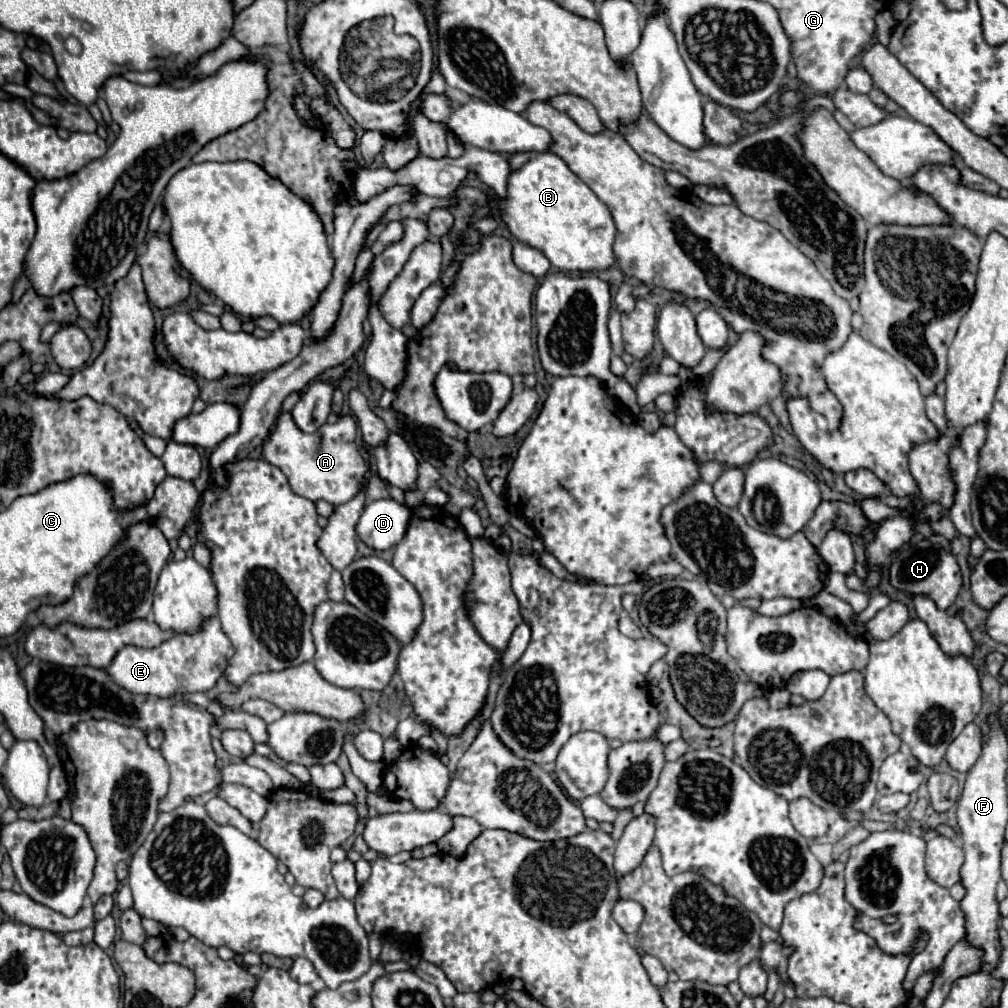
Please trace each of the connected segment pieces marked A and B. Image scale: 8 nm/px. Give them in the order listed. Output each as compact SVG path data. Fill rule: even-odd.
M281 412L277 418L275 430L267 436L261 446L263 460L279 468L295 494L309 498L313 502L327 500L335 506L349 502L363 482L363 474L367 470L359 448L355 444L357 424L353 416L341 416L335 424L323 424L321 430L313 434L305 434L297 428L289 412Z
M551 152L535 154L521 168L513 170L507 184L507 196L489 196L487 206L497 208L507 230L519 242L541 250L559 270L593 272L605 270L615 262L615 222L607 204Z

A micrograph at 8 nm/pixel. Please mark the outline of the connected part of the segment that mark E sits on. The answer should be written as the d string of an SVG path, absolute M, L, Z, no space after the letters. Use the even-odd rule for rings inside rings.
M213 616L203 622L201 632L197 634L177 634L157 648L135 648L127 646L117 652L115 660L107 668L113 680L135 694L151 694L151 696L175 696L185 692L207 692L211 690L219 678L223 678L229 660L235 656L235 648L221 630L219 618Z

